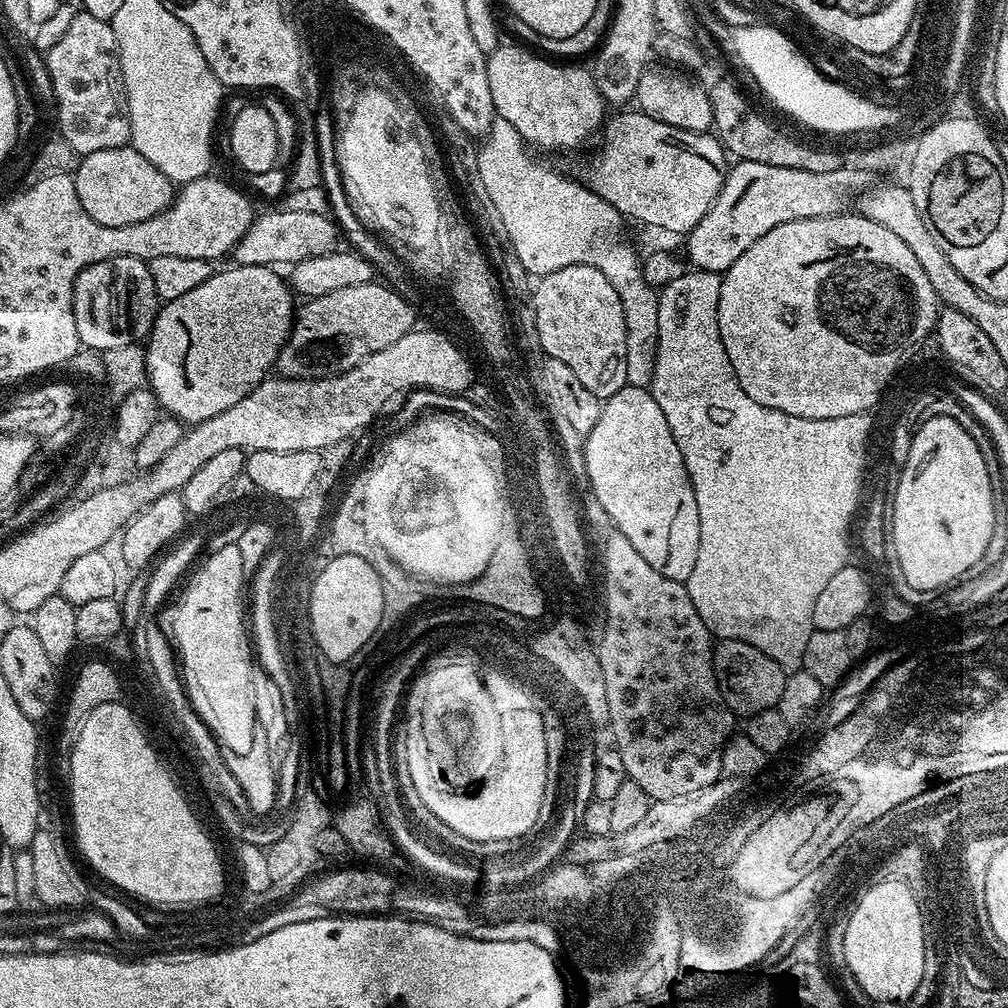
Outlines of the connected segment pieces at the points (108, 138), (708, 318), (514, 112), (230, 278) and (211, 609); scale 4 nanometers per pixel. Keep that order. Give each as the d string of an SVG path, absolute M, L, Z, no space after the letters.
M81 10L74 18L74 22L70 22L66 34L62 34L62 38L58 38L58 42L54 42L54 46L47 49L46 61L49 76L53 82L53 92L56 95L58 129L61 135L64 136L64 140L70 142L70 146L74 146L74 150L81 158L94 154L98 150L125 147L131 141L132 127L130 126L130 118L128 117L128 95L124 92L124 75L120 69L120 53L116 47L116 35L114 34L111 23L102 18L94 18L94 14Z
M685 270L682 278L674 278L665 288L659 289L658 295L658 326L655 338L656 365L650 391L654 402L658 402L662 414L666 414L666 422L670 422L670 434L674 442L678 442L678 450L682 450L682 458L686 462L688 477L694 490L694 498L698 502L698 522L700 537L698 538L698 559L694 562L694 570L690 570L686 587L690 594L690 602L694 602L694 610L702 618L702 622L713 633L729 628L729 633L739 639L748 641L758 650L762 650L771 660L778 662L785 670L796 670L804 663L806 642L814 631L812 615L814 602L818 594L822 594L822 586L830 582L830 574L844 567L848 556L848 527L853 527L856 509L850 504L848 492L854 492L854 472L856 472L856 450L864 450L864 427L870 424L865 413L846 414L836 418L800 418L794 414L786 414L782 410L774 410L762 406L762 402L754 402L746 390L738 382L734 374L734 366L730 366L730 358L726 354L726 346L722 346L722 334L718 330L718 298L722 276L718 272L702 272Z
M501 42L498 47L487 53L488 61L486 62L486 78L490 81L490 98L494 98L494 106L496 107L496 115L501 116L507 122L518 130L518 134L524 140L524 143L531 146L533 149L545 148L548 152L572 152L575 148L580 148L588 139L595 137L601 131L602 125L606 119L606 101L604 95L598 90L596 79L592 77L591 71L587 67L575 68L575 63L572 62L553 62L551 59L545 58L543 55L537 54L531 47L525 46L520 42Z
M236 264L231 267L226 269L225 272L213 271L212 276L206 278L206 282L202 282L202 286L198 286L198 290L190 290L190 294L182 294L182 298L167 301L157 311L156 320L152 323L152 330L146 337L144 368L147 372L147 387L151 389L156 404L161 409L165 408L163 411L167 415L176 417L188 426L201 424L204 420L214 418L214 414L222 414L222 410L230 410L230 406L234 406L234 402L242 402L242 398L246 398L246 394L254 391L269 375L270 369L276 363L276 356L280 352L280 347L287 342L288 334L292 330L294 319L292 300L294 301L294 293L286 283L285 277L283 280L276 273L279 271L273 270L271 267L263 268L262 266L246 266L245 264Z
M236 544L224 546L217 552L208 552L205 557L204 561L203 559L199 561L200 569L196 573L193 571L187 577L188 585L181 590L180 597L176 600L176 609L172 612L170 636L178 653L183 685L193 710L210 732L220 732L220 740L224 740L224 744L228 744L232 752L244 752L252 740L252 711L258 707L256 680L252 677L254 652L250 647L249 633L246 631L246 602L244 606L246 575L242 570L242 559Z

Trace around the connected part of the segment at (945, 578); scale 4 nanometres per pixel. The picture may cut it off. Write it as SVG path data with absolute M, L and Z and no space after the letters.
M928 416L915 429L909 456L897 480L890 511L890 548L892 544L894 557L913 589L936 588L939 584L948 586L979 565L982 554L986 554L990 534L994 534L994 498L990 490L990 474L986 474L986 462L982 450L978 450L978 442L962 430L954 417Z

